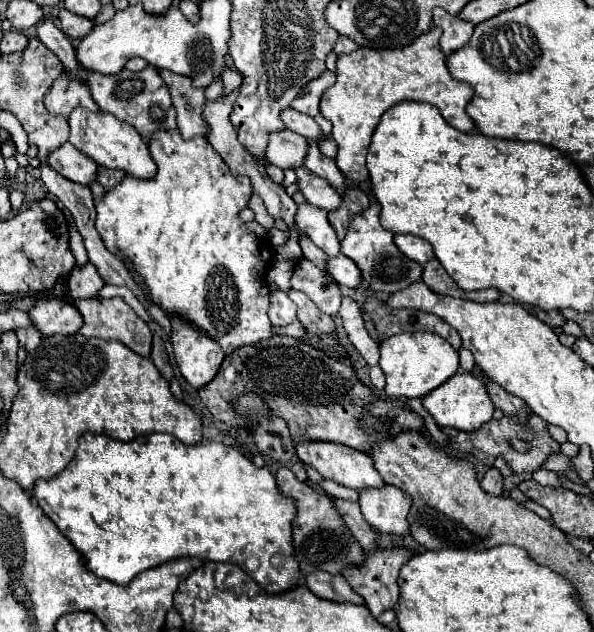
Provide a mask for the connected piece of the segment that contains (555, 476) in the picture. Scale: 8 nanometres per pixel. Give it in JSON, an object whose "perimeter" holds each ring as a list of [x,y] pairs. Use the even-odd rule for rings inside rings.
{"perimeter":[[[538,469],[533,473],[533,479],[542,486],[551,486],[554,488],[562,487],[562,482],[559,479],[559,474],[546,469]]]}

